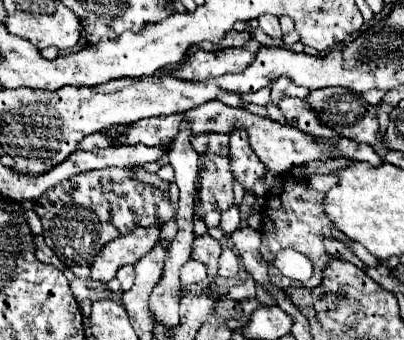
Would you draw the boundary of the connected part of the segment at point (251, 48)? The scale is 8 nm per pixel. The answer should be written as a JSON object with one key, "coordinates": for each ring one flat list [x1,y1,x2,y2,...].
{"coordinates":[[250,38,240,50,238,48,224,48,214,52,198,50,190,58,182,60,178,64,178,70,170,72,170,76,182,78,182,80,206,80,228,72,242,72,246,66,250,66,250,62,254,60,260,48,262,44]]}

